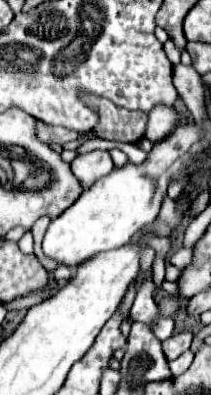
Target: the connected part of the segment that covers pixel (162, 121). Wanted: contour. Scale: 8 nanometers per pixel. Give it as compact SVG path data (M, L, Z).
M166 106L154 108L148 114L148 124L146 124L144 138L148 138L150 142L162 140L162 138L166 138L174 130L176 122L178 122L178 114L172 108L166 108Z

